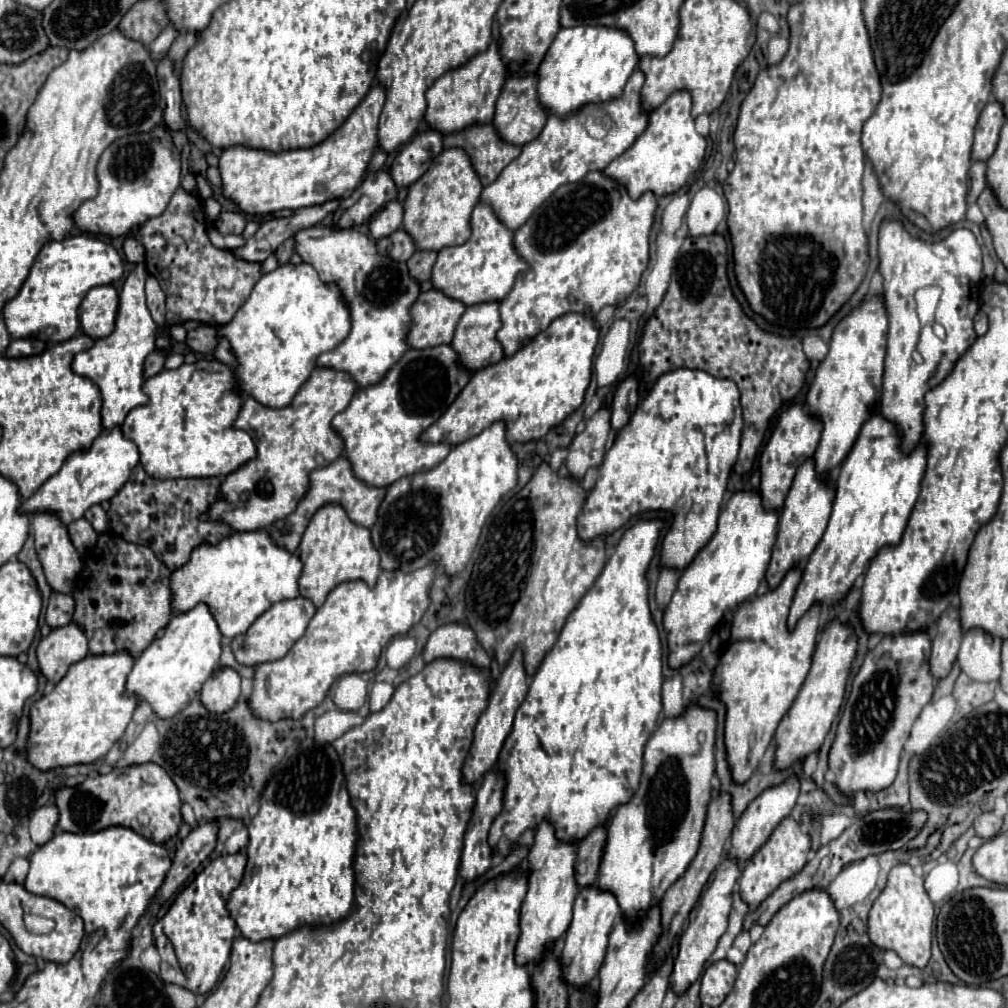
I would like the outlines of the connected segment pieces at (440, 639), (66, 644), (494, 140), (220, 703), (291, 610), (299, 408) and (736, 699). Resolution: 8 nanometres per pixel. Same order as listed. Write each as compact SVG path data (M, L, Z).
M459 621L437 627L431 633L423 655L425 655L425 663L437 657L461 659L477 667L489 667L491 663L491 657L487 655L487 651L481 647L481 643L477 643L473 629Z
M75 623L53 629L37 645L39 669L49 683L61 681L69 665L85 659L87 653L87 637Z
M471 125L459 133L445 135L443 147L461 147L469 155L483 185L493 183L503 167L507 167L521 153L521 147L501 141L493 125Z
M219 667L213 675L203 683L201 703L211 713L229 711L241 695L241 677L231 667Z
M293 597L293 599L283 599L273 603L243 635L237 635L231 643L235 659L243 665L261 665L265 661L275 661L281 659L293 645L295 641L305 633L311 617L315 615L315 605L309 599L303 597Z
M317 367L287 407L269 409L247 397L233 427L251 435L257 457L225 477L221 499L205 511L205 519L221 519L233 531L257 531L293 513L309 489L309 473L343 455L343 441L331 429L331 419L349 405L355 389L347 373Z
M793 567L775 589L739 605L731 627L731 647L715 667L713 685L721 693L721 701L727 705L727 759L737 783L745 783L757 769L779 721L797 697L811 667L821 605L815 603L793 629L787 627L789 607L795 587L799 585L799 577L801 569Z

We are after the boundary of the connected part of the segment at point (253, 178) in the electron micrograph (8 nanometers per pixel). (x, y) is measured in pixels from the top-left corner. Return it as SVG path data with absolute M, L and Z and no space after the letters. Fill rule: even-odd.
M373 85L347 121L323 143L309 149L281 153L247 149L241 145L223 149L219 175L223 197L233 201L245 215L271 215L281 209L321 205L331 199L345 199L361 183L371 155L377 149L377 121L385 103L385 89Z

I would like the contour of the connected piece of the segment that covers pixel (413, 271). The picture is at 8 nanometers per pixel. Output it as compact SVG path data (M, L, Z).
M415 251L413 257L407 261L409 275L413 275L413 279L417 279L419 283L429 281L435 257L437 257L437 253L433 253L433 251Z

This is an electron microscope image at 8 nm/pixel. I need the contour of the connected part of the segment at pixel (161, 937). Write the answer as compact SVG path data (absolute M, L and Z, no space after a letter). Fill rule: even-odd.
M243 853L215 857L173 901L169 911L155 923L155 945L161 955L161 979L197 995L211 991L229 959L235 939L235 921L227 911L229 893L241 883L247 857Z

